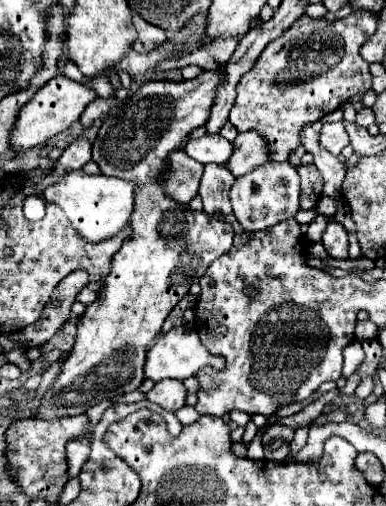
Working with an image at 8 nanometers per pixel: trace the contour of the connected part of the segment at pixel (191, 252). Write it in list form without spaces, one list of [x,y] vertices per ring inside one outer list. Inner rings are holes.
[[[220,68],[214,72],[212,70],[204,72],[196,80],[184,80],[184,82],[170,82],[170,80],[146,82],[138,92],[130,94],[122,104],[114,106],[108,112],[106,120],[102,122],[98,138],[92,144],[92,160],[100,166],[102,174],[136,182],[134,214],[130,216],[132,234],[130,234],[130,240],[126,240],[126,244],[122,244],[122,248],[114,254],[110,274],[102,280],[102,292],[98,292],[98,300],[94,300],[94,304],[88,304],[86,312],[80,316],[78,336],[76,336],[72,354],[64,362],[58,380],[44,394],[42,406],[36,414],[38,418],[54,420],[60,416],[84,414],[90,406],[94,406],[106,398],[138,390],[138,386],[144,382],[144,362],[146,362],[148,346],[160,332],[166,316],[178,304],[178,300],[188,294],[188,288],[202,278],[206,268],[218,256],[222,256],[230,250],[232,240],[234,240],[234,230],[228,222],[224,222],[224,240],[222,240],[220,230],[216,230],[216,226],[214,226],[214,222],[216,222],[216,220],[212,220],[214,216],[208,216],[206,212],[194,212],[194,210],[178,204],[176,200],[166,196],[166,192],[160,186],[160,180],[170,170],[168,168],[170,152],[180,150],[182,144],[188,140],[190,132],[194,128],[200,128],[206,124],[206,120],[210,116],[210,106],[214,102],[214,90],[218,84],[222,84],[218,72],[220,72]],[[198,216],[200,216],[200,222],[204,222],[204,224],[208,218],[208,228],[210,228],[210,220],[212,220],[216,238],[200,238],[198,234],[190,236],[190,228],[196,228],[194,222],[198,222]]]

